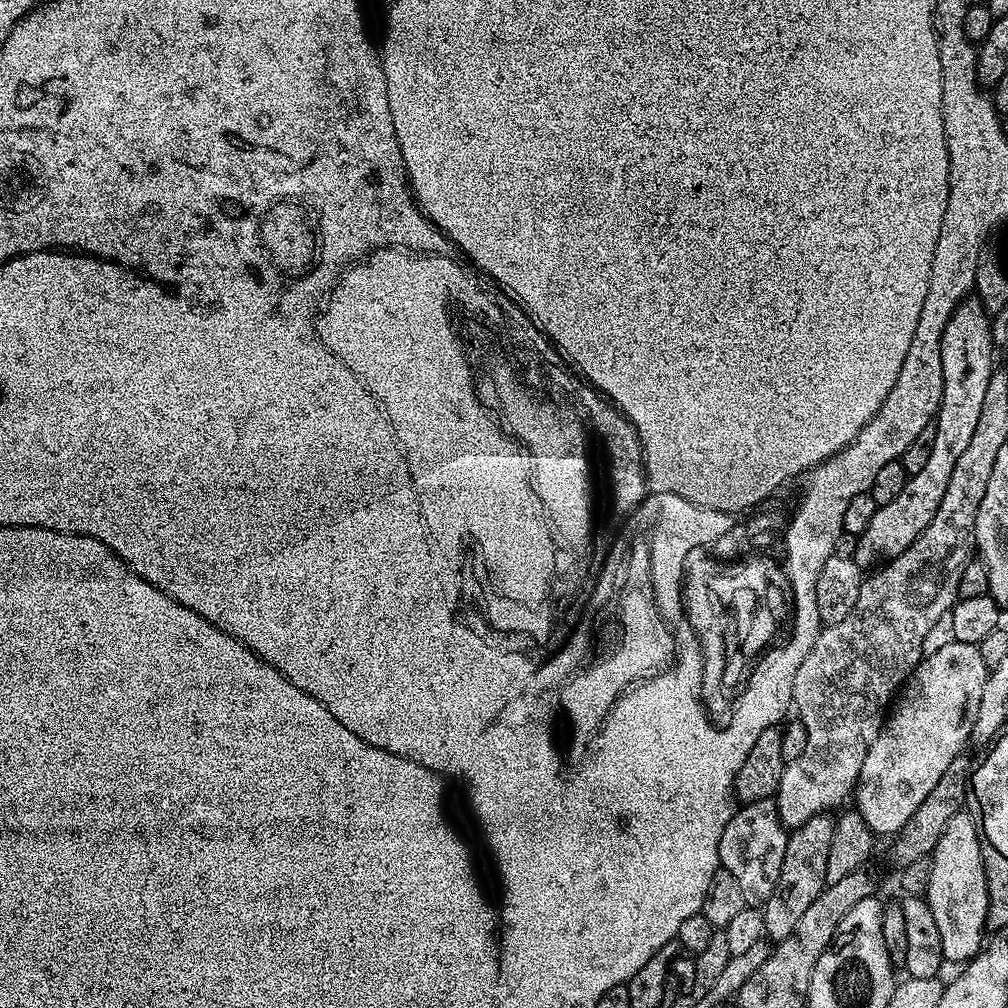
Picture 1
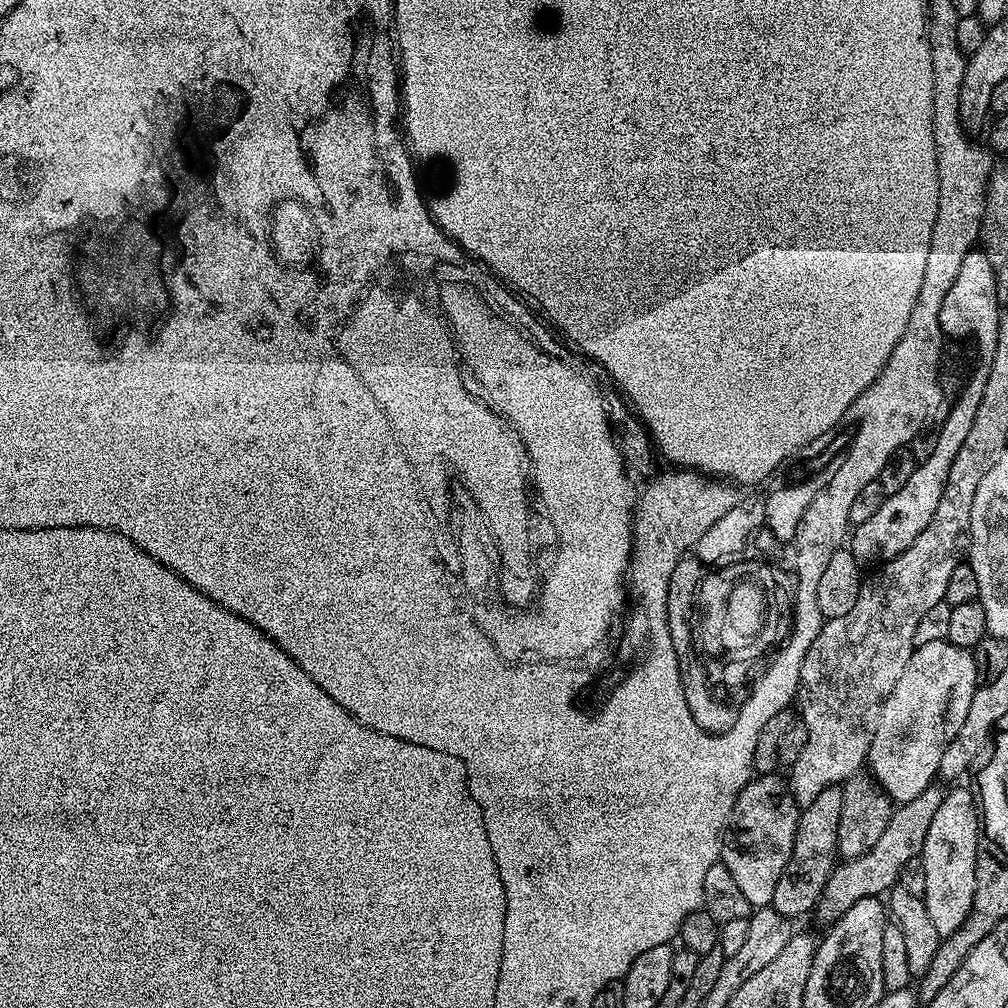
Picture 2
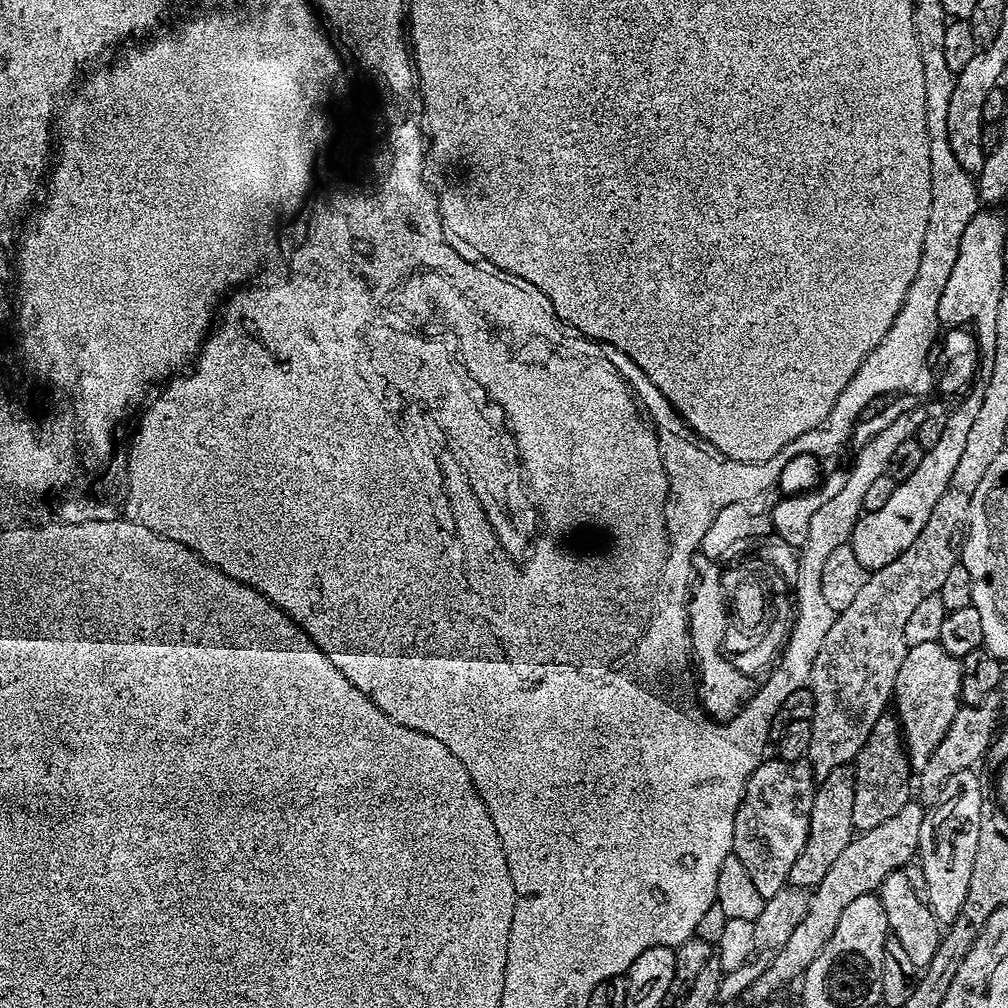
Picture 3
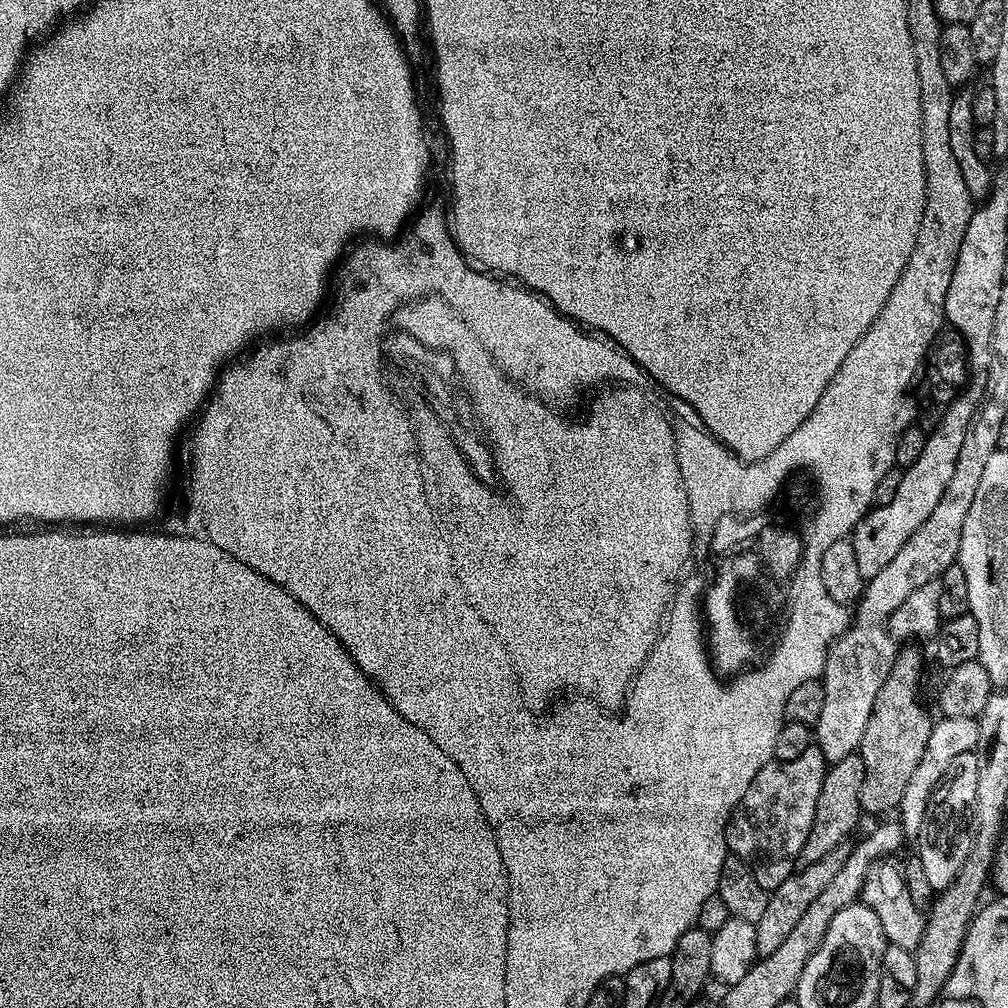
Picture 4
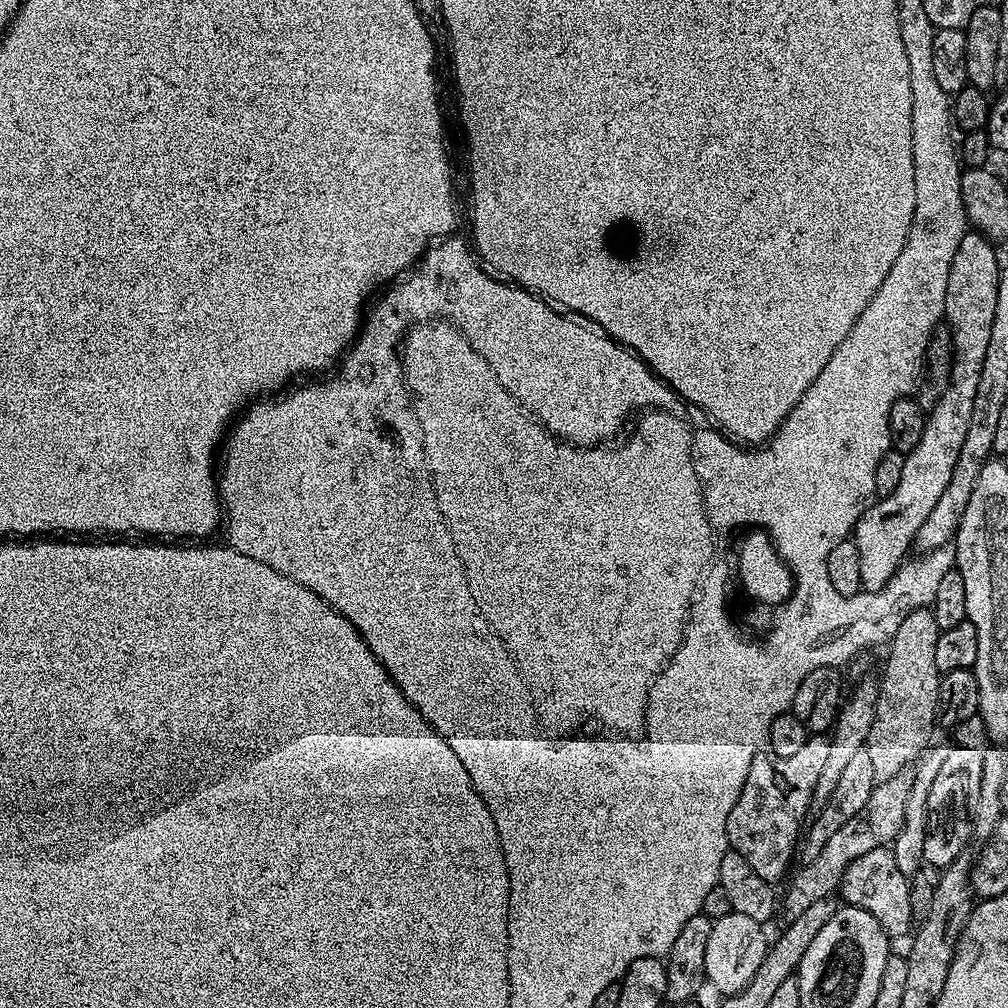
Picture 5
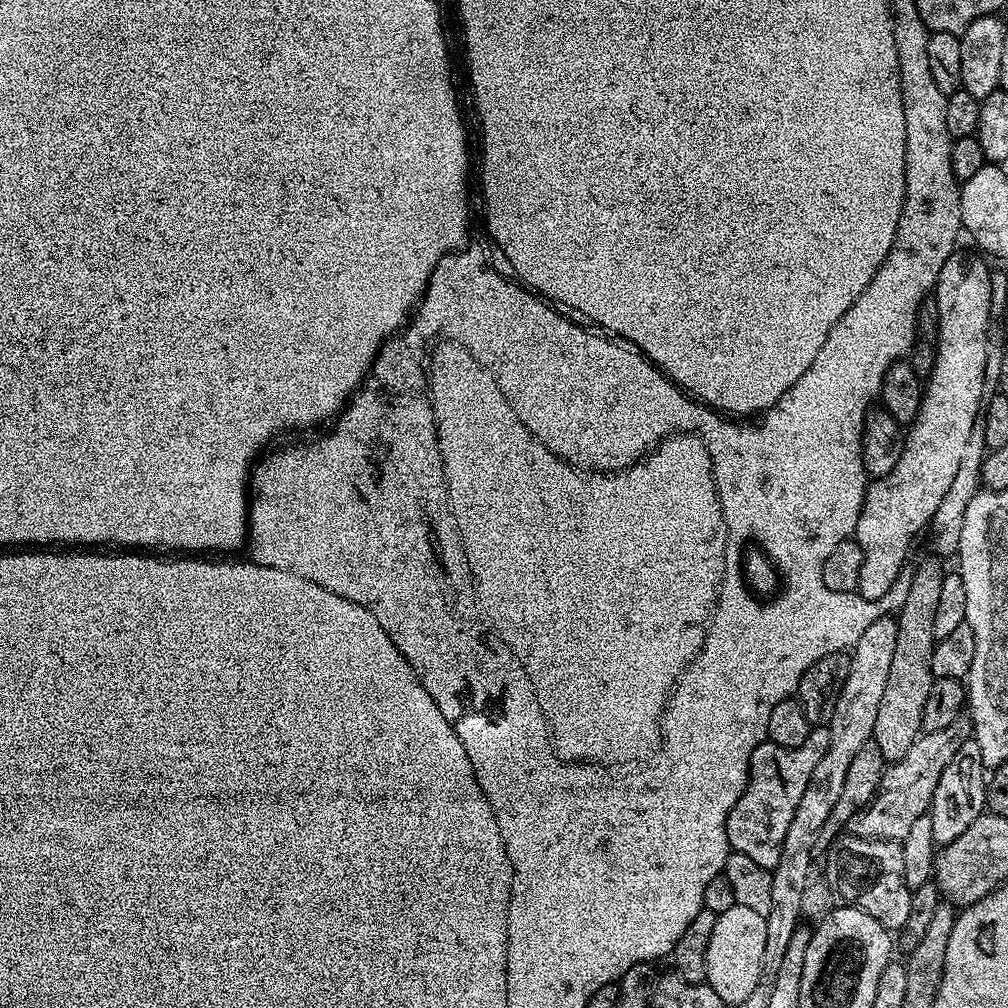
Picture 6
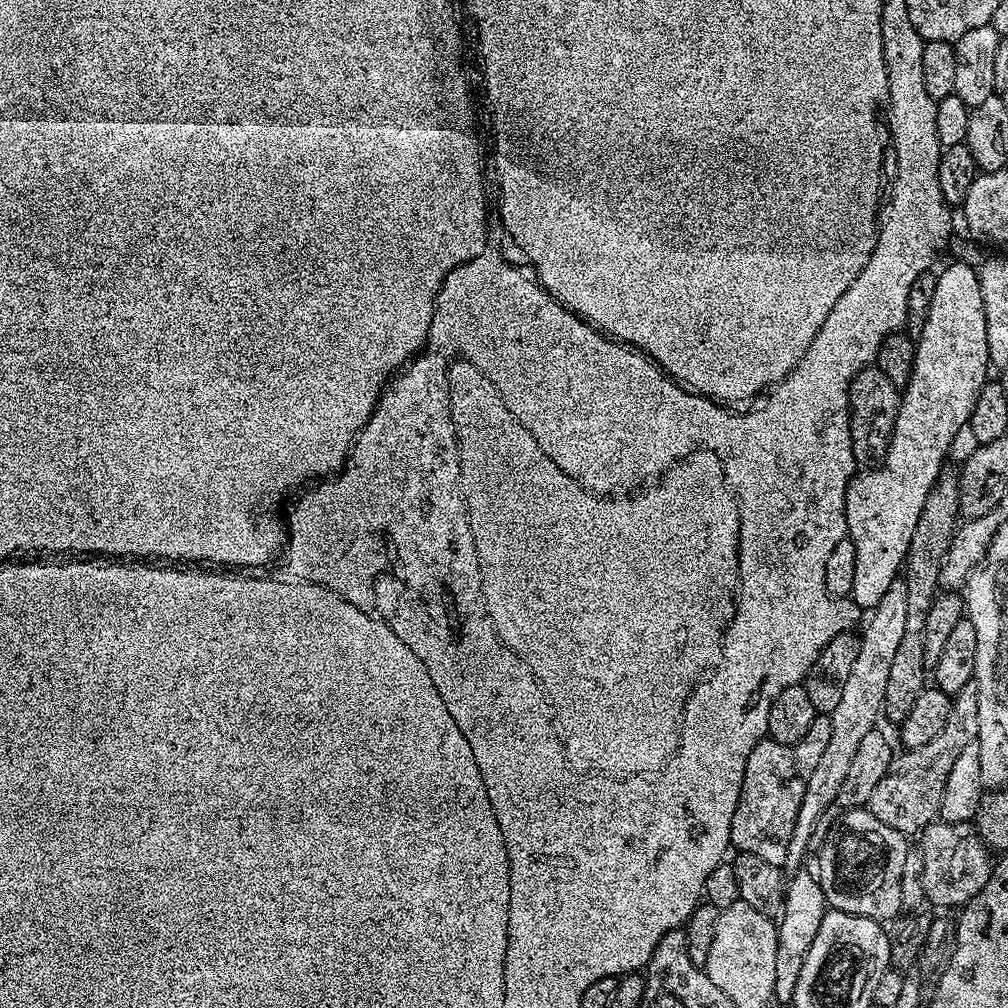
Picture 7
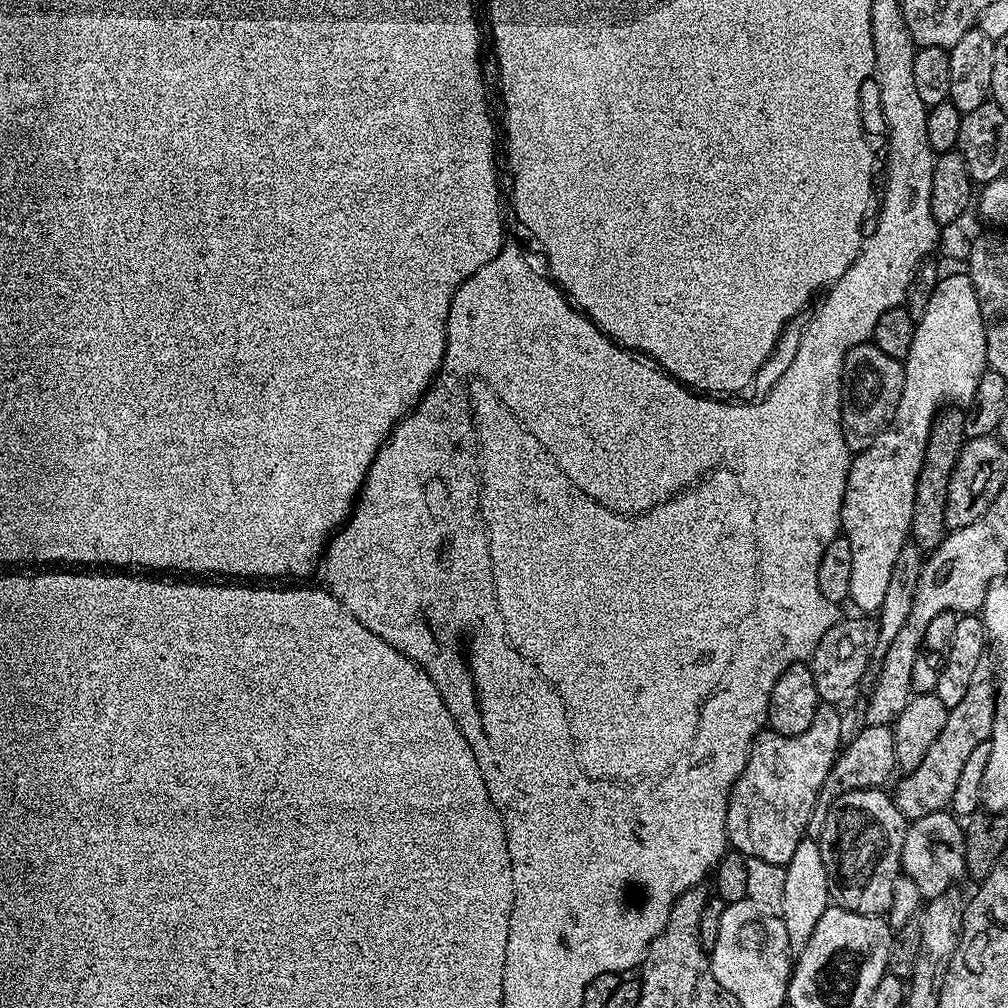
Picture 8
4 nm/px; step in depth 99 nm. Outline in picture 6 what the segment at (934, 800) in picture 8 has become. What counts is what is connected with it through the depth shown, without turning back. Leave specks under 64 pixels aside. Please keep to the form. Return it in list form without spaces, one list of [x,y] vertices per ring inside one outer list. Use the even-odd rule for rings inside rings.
[[[962,714],[946,726],[941,732],[924,732],[906,750],[900,760],[891,761],[885,767],[880,785],[869,804],[855,813],[852,821],[847,821],[846,828],[851,835],[865,836],[871,840],[894,840],[902,842],[906,834],[910,834],[910,826],[918,822],[918,818],[929,815],[929,808],[934,798],[934,786],[938,786],[938,778],[942,778],[942,770],[950,766],[950,758],[962,750],[962,742],[973,739],[971,715]]]

